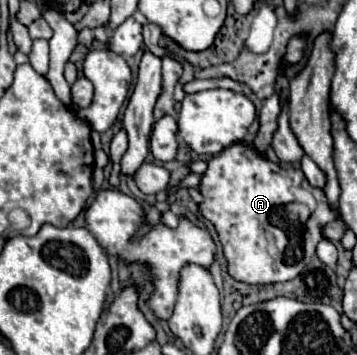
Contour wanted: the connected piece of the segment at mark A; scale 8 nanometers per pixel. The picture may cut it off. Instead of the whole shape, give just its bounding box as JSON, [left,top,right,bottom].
[199,144,337,284]

